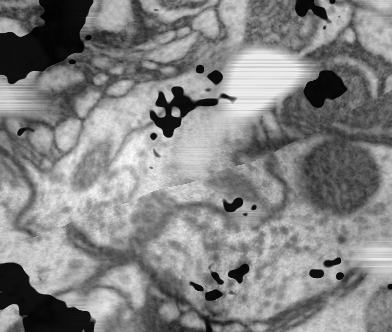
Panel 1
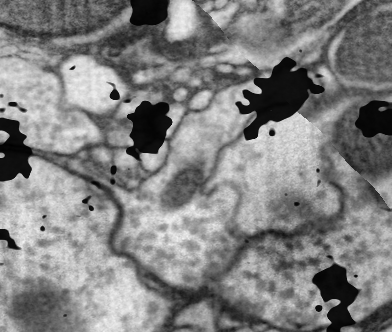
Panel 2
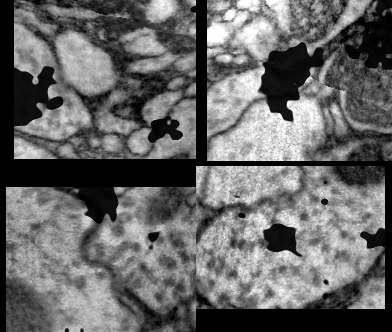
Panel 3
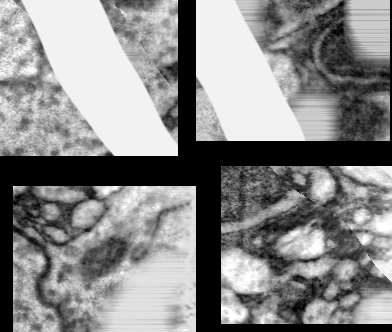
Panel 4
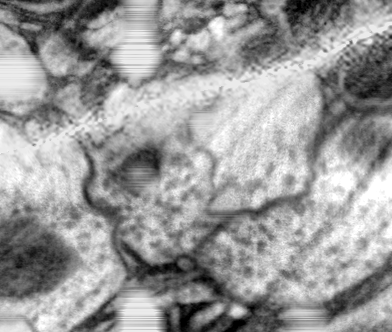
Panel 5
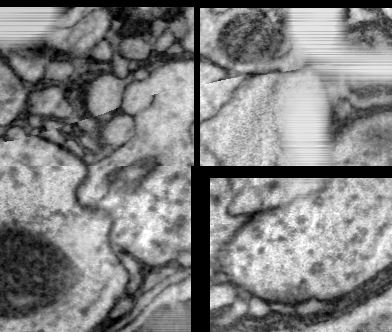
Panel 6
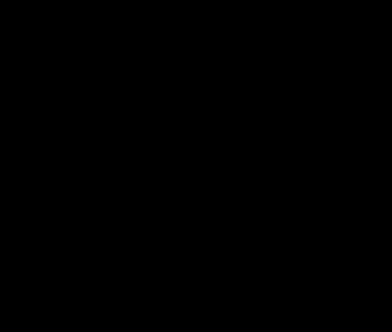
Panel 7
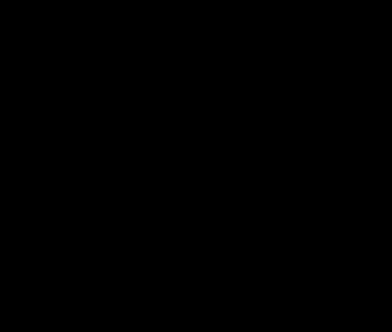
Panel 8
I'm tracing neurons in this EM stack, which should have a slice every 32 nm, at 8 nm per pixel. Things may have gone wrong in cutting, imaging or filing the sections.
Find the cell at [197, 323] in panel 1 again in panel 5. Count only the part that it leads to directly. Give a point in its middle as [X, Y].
[238, 312]

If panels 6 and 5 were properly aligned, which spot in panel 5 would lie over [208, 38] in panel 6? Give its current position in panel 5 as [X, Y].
[224, 50]

